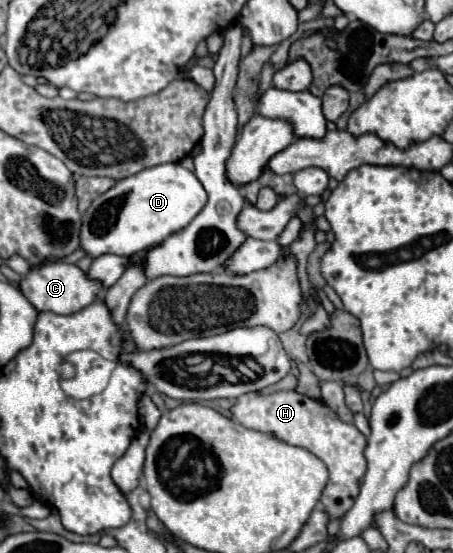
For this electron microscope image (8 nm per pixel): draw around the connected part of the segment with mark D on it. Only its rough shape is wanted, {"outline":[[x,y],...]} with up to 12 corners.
{"outline":[[177,162],[119,180],[83,214],[81,248],[133,256],[207,204]]}

